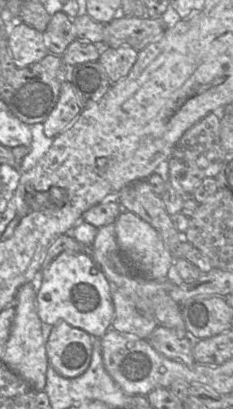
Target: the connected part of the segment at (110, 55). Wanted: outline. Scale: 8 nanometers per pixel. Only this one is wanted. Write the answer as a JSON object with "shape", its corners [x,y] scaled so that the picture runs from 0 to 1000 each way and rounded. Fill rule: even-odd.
{"shape":[[[438,110],[421,149],[446,164],[468,193],[498,200],[554,181],[588,147],[592,127],[549,110],[502,117]]]}

